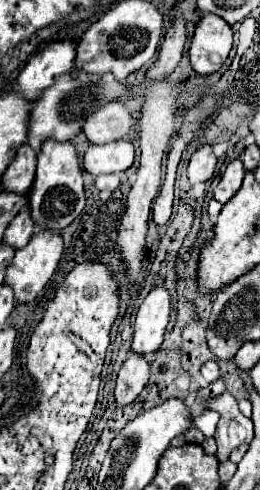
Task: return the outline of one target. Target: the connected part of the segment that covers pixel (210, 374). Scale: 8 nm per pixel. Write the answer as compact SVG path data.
M207 361L207 363L203 363L203 367L201 367L201 377L203 377L207 383L213 383L213 381L219 377L219 365L217 365L217 361Z

